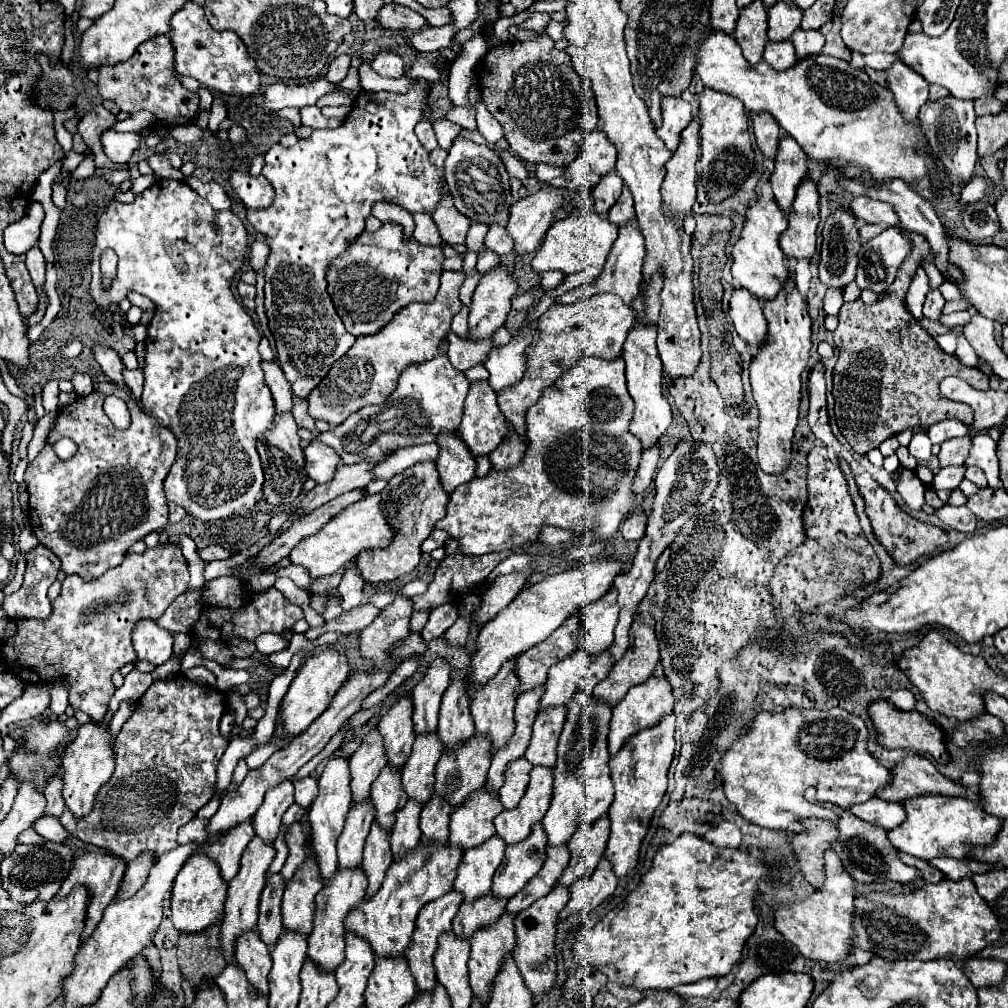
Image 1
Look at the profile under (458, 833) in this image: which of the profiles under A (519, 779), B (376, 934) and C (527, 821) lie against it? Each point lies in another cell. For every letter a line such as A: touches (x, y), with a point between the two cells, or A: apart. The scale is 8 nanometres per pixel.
A: touches (500, 802)
B: touches (456, 847)
C: touches (494, 820)

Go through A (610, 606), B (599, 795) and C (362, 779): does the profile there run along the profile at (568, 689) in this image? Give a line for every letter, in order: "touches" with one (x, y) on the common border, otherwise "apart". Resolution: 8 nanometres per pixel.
A: touches (591, 653)
B: touches (576, 693)
C: apart

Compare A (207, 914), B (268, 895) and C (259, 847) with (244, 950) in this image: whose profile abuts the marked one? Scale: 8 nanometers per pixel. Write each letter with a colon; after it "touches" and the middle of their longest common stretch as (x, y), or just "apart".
A: apart
B: touches (261, 939)
C: touches (236, 943)

